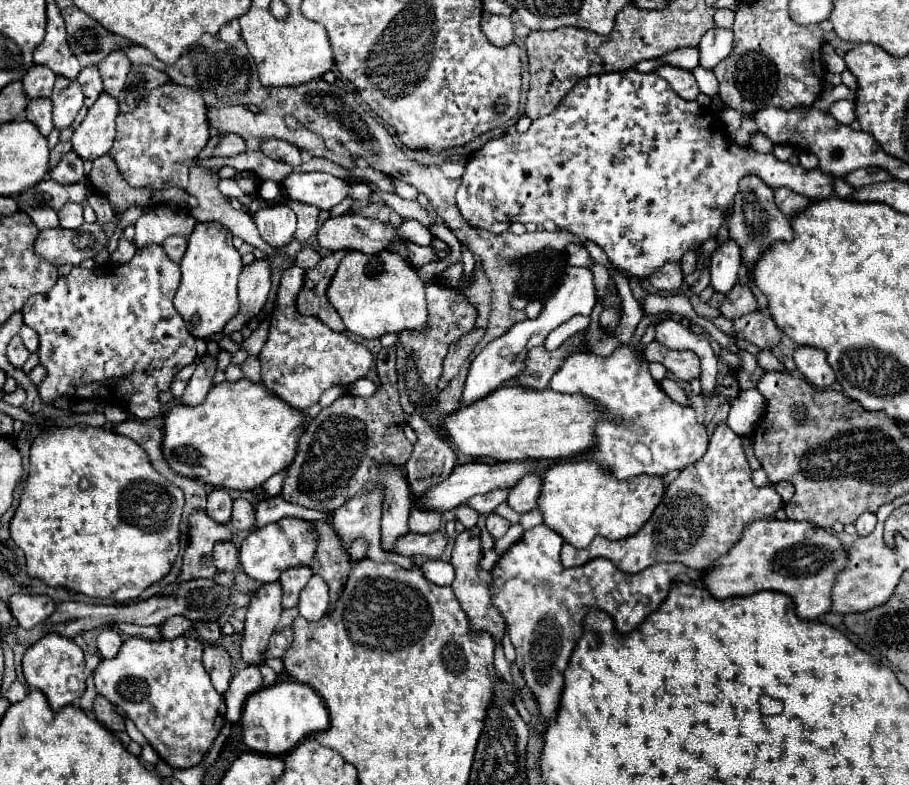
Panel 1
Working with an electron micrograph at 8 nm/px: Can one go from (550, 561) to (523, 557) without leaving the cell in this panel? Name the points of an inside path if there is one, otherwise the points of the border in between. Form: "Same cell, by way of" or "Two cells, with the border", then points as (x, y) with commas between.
Same cell, by way of (540, 571)

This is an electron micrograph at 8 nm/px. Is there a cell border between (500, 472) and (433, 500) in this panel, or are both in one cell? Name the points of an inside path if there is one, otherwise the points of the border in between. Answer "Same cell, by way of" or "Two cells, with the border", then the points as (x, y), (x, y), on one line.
Same cell, by way of (468, 488)

